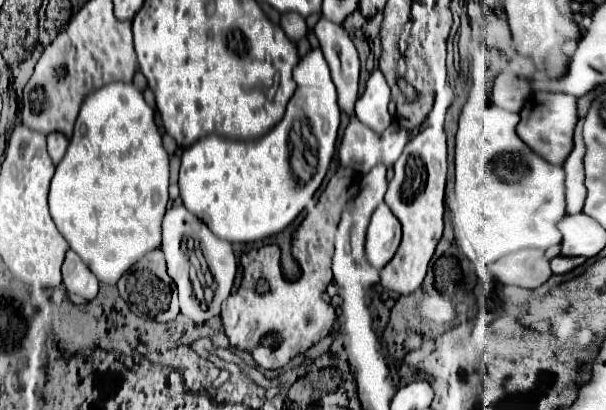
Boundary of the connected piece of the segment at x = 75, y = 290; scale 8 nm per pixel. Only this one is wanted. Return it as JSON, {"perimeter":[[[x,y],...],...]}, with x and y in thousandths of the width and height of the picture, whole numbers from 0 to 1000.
{"perimeter":[[[117,607],[111,612],[107,641],[104,641],[104,695],[107,695],[111,715],[130,720],[140,734],[157,729],[157,720],[163,710],[160,676],[147,661],[147,651]]]}

